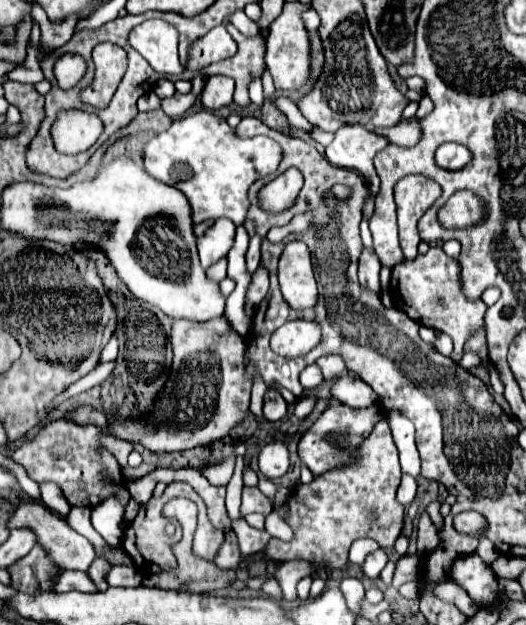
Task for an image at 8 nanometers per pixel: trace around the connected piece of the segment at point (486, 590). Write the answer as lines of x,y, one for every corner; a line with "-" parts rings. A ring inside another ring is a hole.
469,554
455,560
451,568
451,578
461,588
465,588
477,608
491,606
497,598
495,576
477,554

